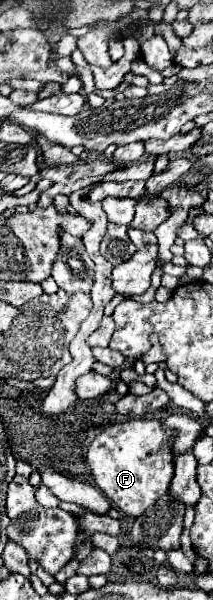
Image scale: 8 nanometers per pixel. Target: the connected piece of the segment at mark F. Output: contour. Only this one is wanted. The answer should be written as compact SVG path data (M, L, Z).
M131 419L107 427L89 445L87 463L97 487L125 515L139 517L167 493L173 477L173 453L169 447L169 437L173 435L157 419Z

